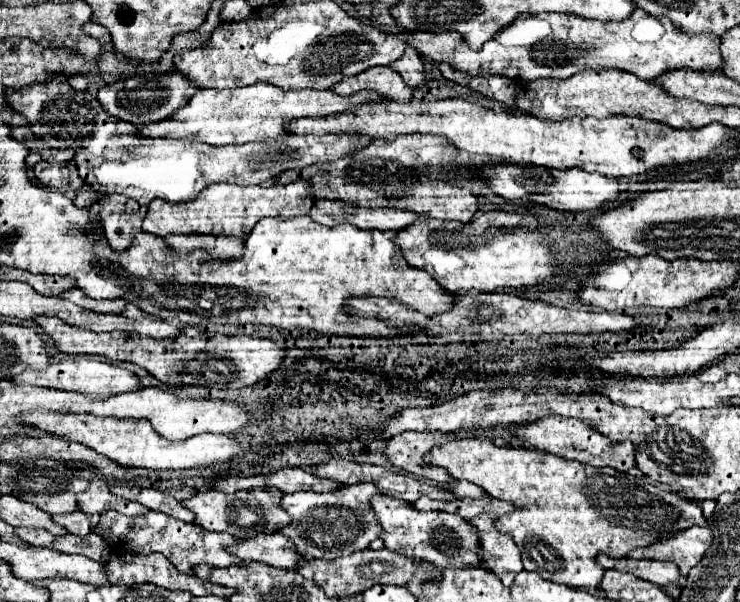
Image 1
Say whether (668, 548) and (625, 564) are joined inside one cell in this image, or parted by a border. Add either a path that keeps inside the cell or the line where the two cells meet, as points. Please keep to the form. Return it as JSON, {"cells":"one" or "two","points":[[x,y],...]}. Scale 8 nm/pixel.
{"cells":"two","points":[[627,557],[636,560],[666,561],[675,563],[675,565],[681,570],[681,575],[684,578]]}

